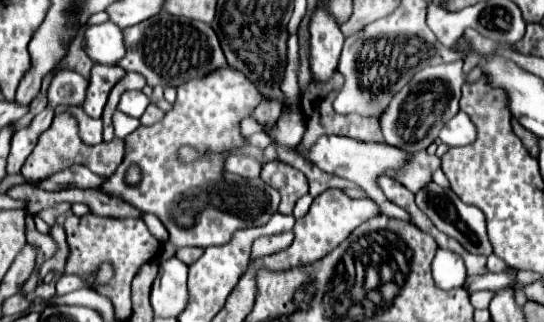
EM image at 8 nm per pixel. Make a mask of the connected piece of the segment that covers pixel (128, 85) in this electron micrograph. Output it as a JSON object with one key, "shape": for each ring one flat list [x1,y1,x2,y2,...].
{"shape":[[128,73,122,81,118,81,118,85,114,85,110,97,108,97,108,103,104,107,104,113,102,113,102,123,104,123,104,141,112,141,114,139,114,131,112,131,112,115,116,111,116,105,120,101,120,95,126,91,126,89,142,89,146,85,146,79,138,73]]}

